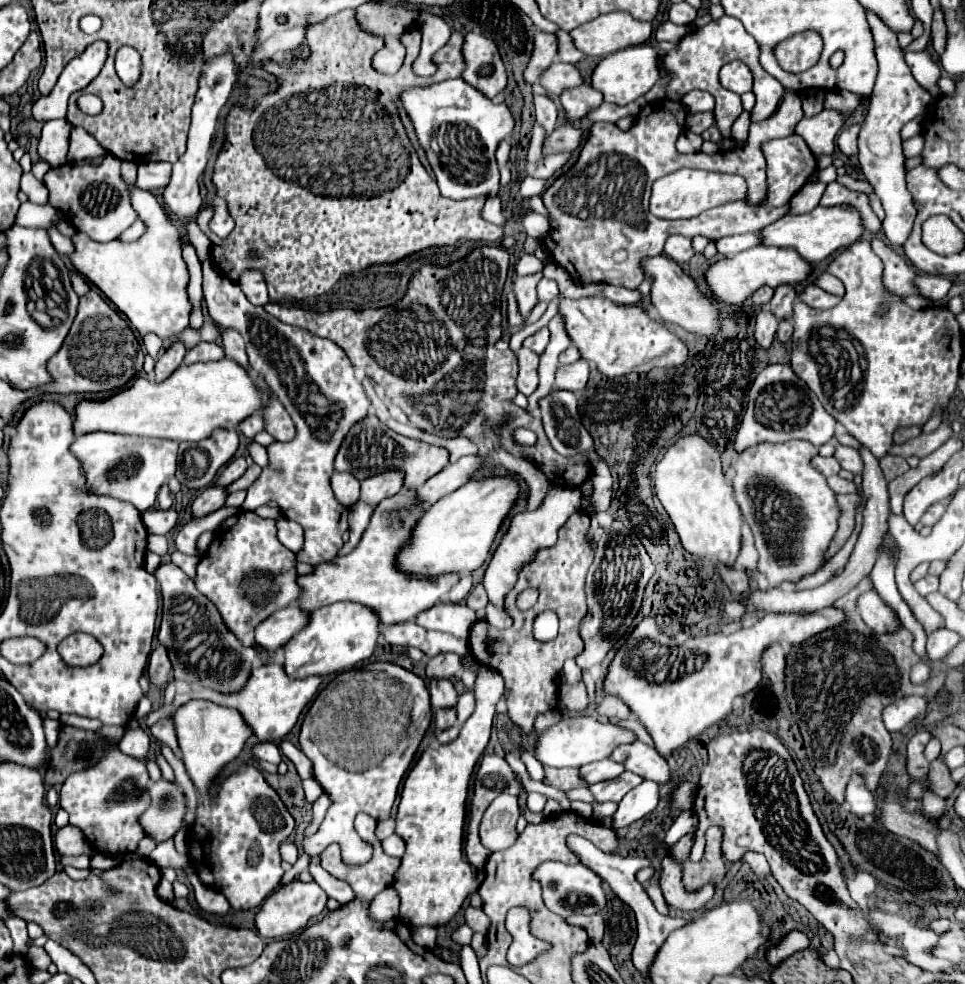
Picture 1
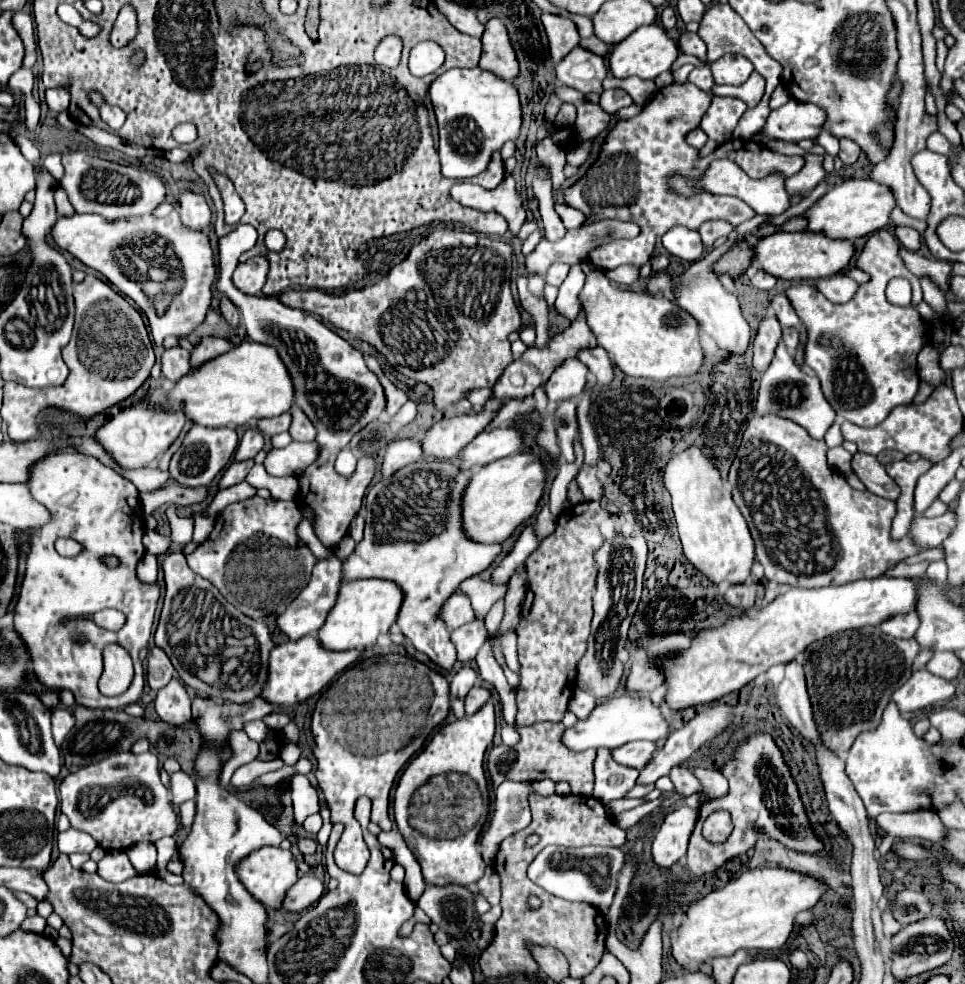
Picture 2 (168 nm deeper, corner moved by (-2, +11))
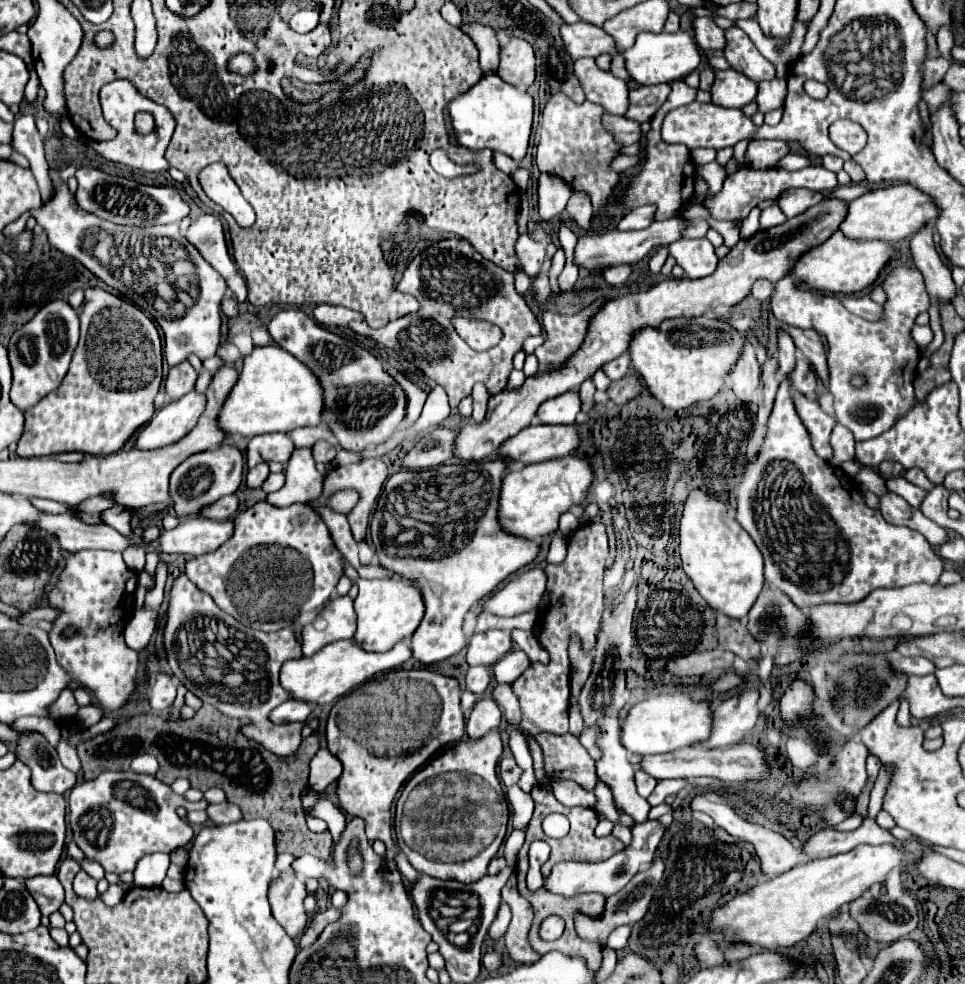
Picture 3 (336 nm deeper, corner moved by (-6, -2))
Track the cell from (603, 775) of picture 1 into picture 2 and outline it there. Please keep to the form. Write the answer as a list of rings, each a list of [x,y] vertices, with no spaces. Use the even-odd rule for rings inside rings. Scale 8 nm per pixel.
[[[631,742],[615,748],[613,758],[623,766],[631,766],[639,770],[643,768],[643,764],[647,764],[647,760],[651,760],[655,750],[657,750],[655,742]]]

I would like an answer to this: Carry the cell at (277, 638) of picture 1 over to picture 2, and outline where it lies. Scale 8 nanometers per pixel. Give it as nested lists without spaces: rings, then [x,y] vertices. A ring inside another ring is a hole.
[[[333,556],[331,560],[319,560],[315,570],[313,570],[313,578],[309,582],[307,588],[301,590],[301,594],[287,606],[287,610],[283,614],[279,614],[277,624],[279,628],[291,638],[291,640],[299,640],[311,632],[317,632],[323,622],[327,620],[327,612],[331,612],[331,608],[335,606],[339,588],[343,584],[343,572],[341,572],[341,562]]]

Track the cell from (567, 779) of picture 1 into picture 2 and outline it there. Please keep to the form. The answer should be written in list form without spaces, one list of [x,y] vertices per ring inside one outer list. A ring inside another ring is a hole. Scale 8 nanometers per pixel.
[[[543,722],[543,724],[533,724],[533,726],[523,726],[519,728],[521,742],[515,746],[493,746],[487,758],[487,768],[489,768],[489,778],[493,788],[497,788],[503,780],[541,780],[541,778],[551,778],[553,782],[565,780],[571,784],[571,792],[577,796],[591,796],[593,792],[593,760],[595,760],[595,750],[587,752],[571,752],[569,748],[563,748],[561,736],[563,736],[563,724],[555,722]]]

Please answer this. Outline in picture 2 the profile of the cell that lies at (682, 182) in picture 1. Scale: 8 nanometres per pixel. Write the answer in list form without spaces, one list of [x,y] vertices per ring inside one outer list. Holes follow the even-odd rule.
[[[715,160],[709,170],[705,172],[703,180],[699,180],[697,184],[681,178],[681,176],[675,176],[671,178],[671,188],[675,188],[675,192],[683,194],[683,196],[691,196],[699,190],[707,190],[711,194],[731,194],[737,198],[743,198],[757,214],[767,214],[767,216],[779,216],[783,214],[791,204],[789,204],[789,196],[785,192],[785,176],[777,176],[777,174],[771,174],[767,178],[751,179],[737,164],[733,164],[731,160]]]

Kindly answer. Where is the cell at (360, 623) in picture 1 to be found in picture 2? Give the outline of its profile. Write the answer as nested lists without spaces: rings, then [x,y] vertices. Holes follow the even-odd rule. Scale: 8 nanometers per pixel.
[[[363,578],[345,582],[341,586],[335,608],[329,612],[327,622],[317,632],[317,638],[325,648],[331,650],[351,650],[351,648],[363,650],[375,646],[377,638],[381,634],[387,634],[391,624],[397,620],[401,604],[403,604],[403,590],[391,580]]]

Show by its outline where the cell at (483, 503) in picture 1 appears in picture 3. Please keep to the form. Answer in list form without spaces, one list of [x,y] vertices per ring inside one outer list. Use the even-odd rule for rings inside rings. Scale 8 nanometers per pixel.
[[[567,455],[563,459],[549,459],[535,465],[515,467],[507,471],[501,479],[497,521],[499,527],[521,539],[541,539],[553,533],[559,525],[559,515],[575,505],[583,505],[593,473],[589,463],[577,455]]]

